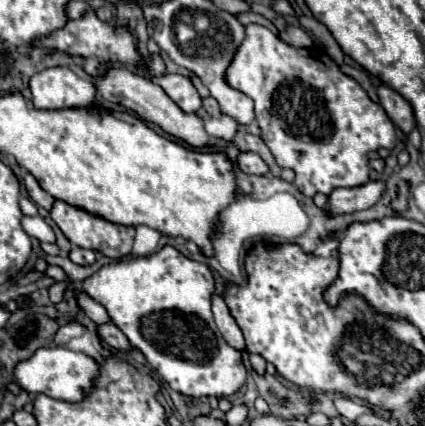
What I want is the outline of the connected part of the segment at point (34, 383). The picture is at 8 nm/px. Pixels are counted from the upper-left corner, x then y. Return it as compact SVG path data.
M42 347L30 359L18 363L16 381L28 393L44 393L52 399L78 403L82 401L94 387L94 381L100 373L100 363L86 353L76 353L66 347Z

